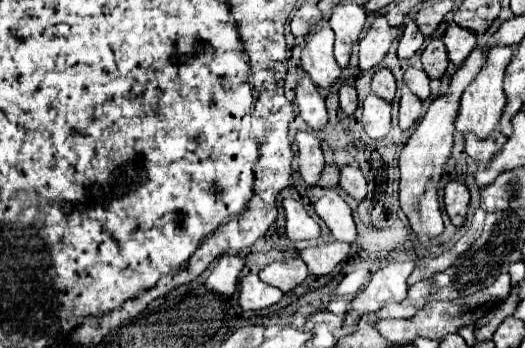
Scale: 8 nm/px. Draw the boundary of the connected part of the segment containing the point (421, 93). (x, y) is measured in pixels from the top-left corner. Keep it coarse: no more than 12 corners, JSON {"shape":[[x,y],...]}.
{"shape":[[408,66],[404,82],[418,98],[430,96],[430,78],[422,68]]}

